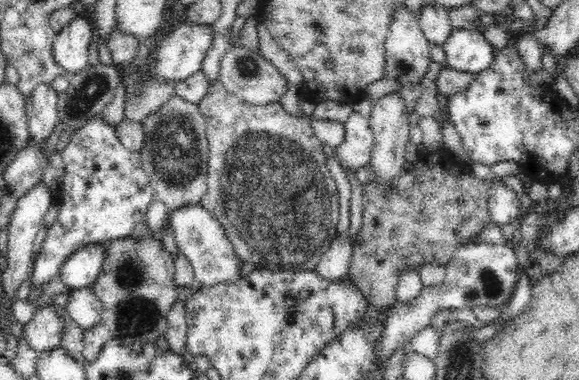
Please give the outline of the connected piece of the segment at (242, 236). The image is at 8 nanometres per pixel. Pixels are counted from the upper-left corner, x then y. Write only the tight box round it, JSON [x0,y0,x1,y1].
[197,79,339,271]

